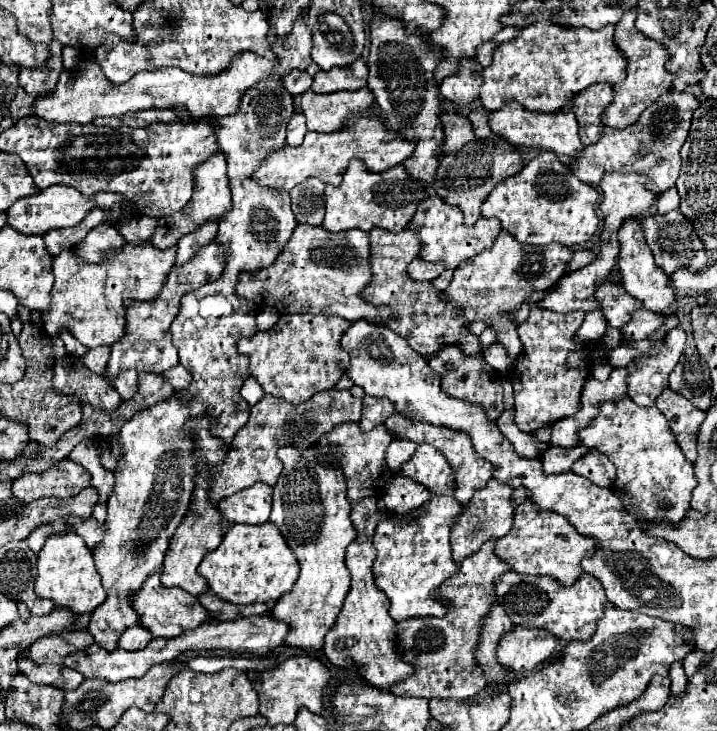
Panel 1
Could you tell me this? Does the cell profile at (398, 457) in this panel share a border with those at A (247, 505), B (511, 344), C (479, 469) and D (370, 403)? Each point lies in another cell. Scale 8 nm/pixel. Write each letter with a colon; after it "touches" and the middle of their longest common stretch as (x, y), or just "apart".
A: apart
B: apart
C: touches (405, 439)
D: apart

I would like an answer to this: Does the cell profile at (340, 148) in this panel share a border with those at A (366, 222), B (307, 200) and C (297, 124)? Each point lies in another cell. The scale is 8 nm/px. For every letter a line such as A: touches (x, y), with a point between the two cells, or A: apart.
A: touches (365, 166)
B: touches (308, 178)
C: touches (300, 144)

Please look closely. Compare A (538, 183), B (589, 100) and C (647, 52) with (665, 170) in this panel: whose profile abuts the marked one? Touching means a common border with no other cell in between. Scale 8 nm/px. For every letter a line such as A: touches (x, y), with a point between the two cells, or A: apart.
A: touches (577, 176)
B: touches (599, 138)
C: touches (639, 115)

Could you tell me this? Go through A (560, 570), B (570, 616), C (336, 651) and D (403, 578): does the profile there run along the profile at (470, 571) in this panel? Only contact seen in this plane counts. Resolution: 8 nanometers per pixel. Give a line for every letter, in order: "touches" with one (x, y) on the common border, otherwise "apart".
A: touches (499, 557)
B: touches (497, 579)
C: touches (401, 658)
D: touches (436, 599)

